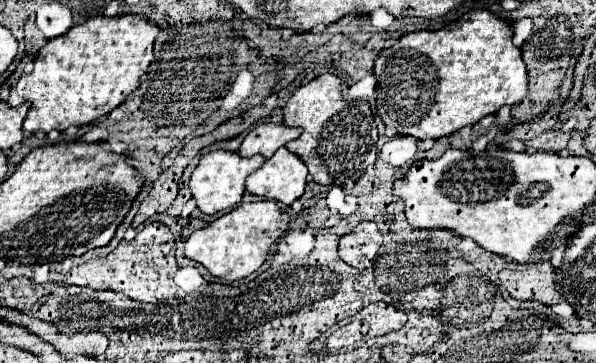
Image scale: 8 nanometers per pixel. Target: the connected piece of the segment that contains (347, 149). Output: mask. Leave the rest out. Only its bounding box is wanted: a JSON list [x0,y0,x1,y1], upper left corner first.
[282,74,378,184]

